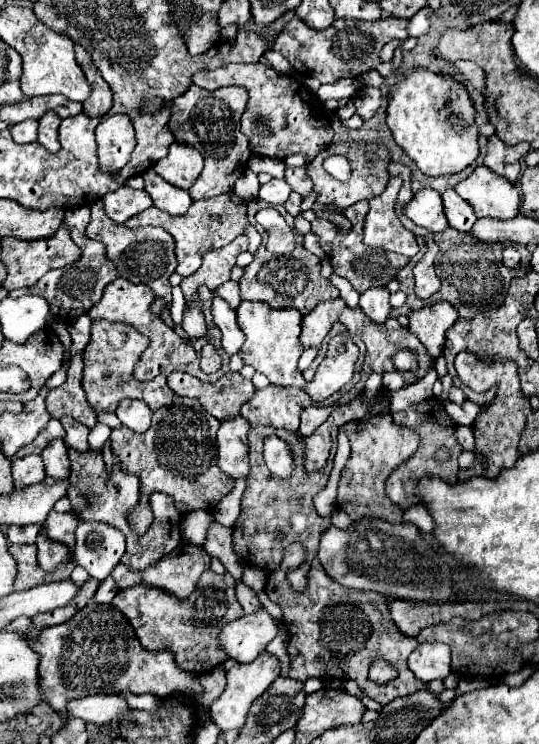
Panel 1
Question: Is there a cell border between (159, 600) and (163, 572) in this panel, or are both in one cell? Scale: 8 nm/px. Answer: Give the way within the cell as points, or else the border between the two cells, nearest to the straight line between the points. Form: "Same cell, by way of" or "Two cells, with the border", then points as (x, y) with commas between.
Two cells, with the border (119, 589), (147, 585), (166, 591), (166, 593), (173, 595), (176, 599), (186, 600), (196, 590), (201, 576), (206, 571), (211, 570)

